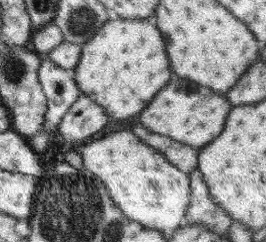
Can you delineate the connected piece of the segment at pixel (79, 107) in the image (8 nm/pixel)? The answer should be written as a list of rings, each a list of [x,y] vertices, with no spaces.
[[[81,93],[77,102],[62,117],[58,129],[65,143],[75,143],[79,148],[86,143],[87,137],[105,129],[109,121],[111,119],[105,110]]]

